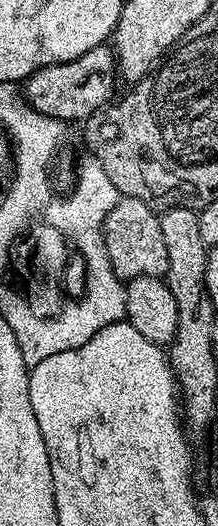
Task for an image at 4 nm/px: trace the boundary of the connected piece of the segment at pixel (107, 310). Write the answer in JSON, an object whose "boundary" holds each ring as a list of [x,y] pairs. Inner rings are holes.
{"boundary":[[[87,154],[80,162],[75,172],[75,189],[68,196],[49,195],[49,206],[41,212],[45,222],[62,232],[83,259],[83,297],[72,304],[71,301],[64,303],[59,320],[55,320],[47,332],[39,332],[39,356],[31,356],[31,340],[27,340],[27,348],[21,348],[21,358],[25,358],[28,369],[35,368],[37,362],[45,362],[45,358],[52,356],[51,352],[65,354],[65,350],[85,346],[93,334],[105,330],[105,326],[120,323],[126,317],[127,289],[113,270],[103,237],[105,218],[120,198],[113,182],[109,182],[109,174],[105,174],[102,160],[93,154]],[[59,332],[63,332],[63,336],[59,336]],[[51,336],[59,336],[59,340],[63,340],[63,348],[59,348],[59,340],[51,340]]]}

